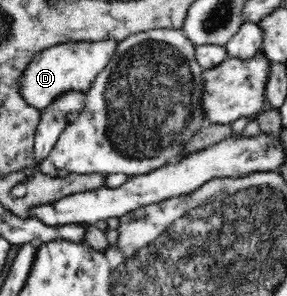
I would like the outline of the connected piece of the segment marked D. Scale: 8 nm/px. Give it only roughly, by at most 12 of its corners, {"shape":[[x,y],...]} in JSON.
{"shape":[[118,41],[60,43],[32,56],[16,84],[44,109],[86,92]]}

